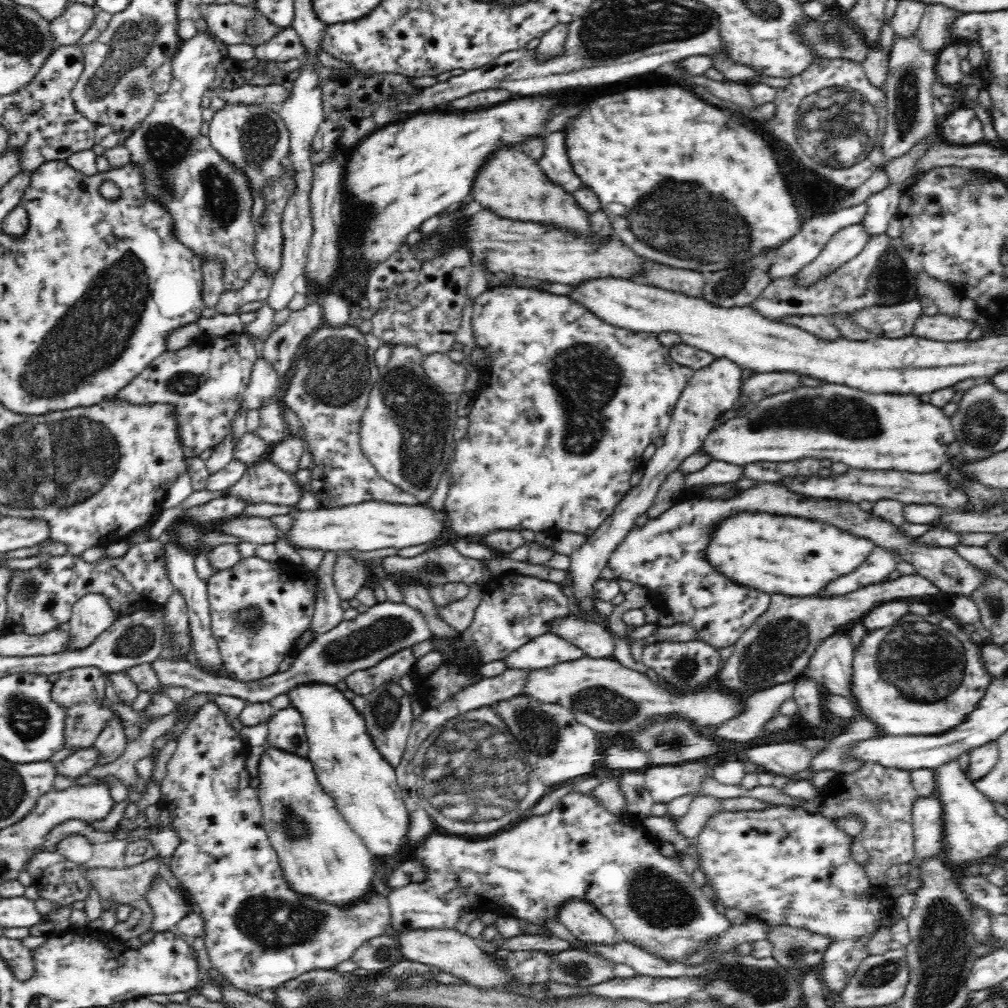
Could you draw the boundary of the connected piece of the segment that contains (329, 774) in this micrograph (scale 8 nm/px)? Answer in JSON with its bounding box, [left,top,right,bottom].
[286,683,410,860]

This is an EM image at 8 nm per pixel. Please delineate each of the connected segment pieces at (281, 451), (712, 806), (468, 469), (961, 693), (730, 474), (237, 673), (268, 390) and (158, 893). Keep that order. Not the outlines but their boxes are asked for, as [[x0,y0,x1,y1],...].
[[267,433,307,478],[677,795,722,841],[443,286,695,538],[851,613,994,736],[685,461,743,489],[207,556,317,682],[242,357,279,409],[146,874,188,932]]

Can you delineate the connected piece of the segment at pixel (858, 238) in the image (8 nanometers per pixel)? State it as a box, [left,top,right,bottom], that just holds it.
[794,223,870,288]

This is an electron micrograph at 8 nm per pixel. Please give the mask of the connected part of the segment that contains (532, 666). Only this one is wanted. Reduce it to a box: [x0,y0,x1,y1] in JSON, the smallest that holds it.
[504,633,584,671]

